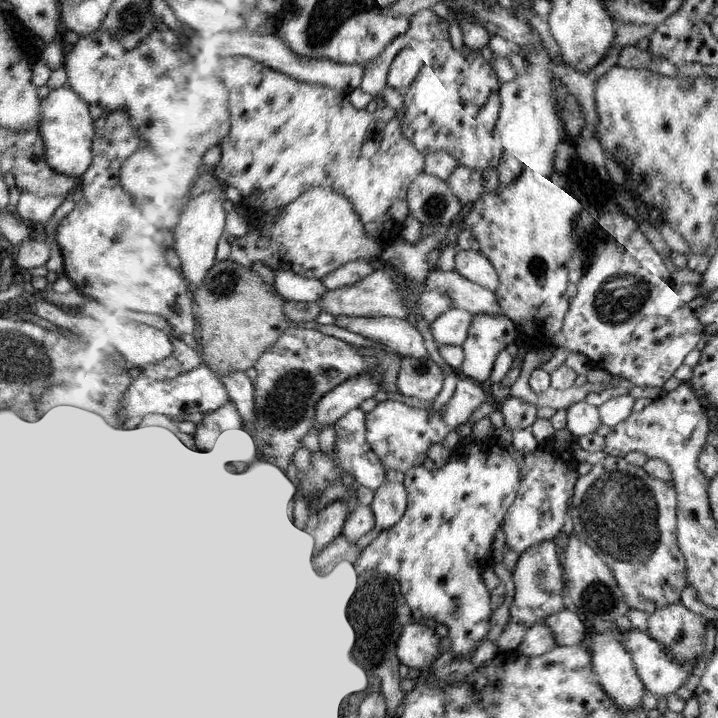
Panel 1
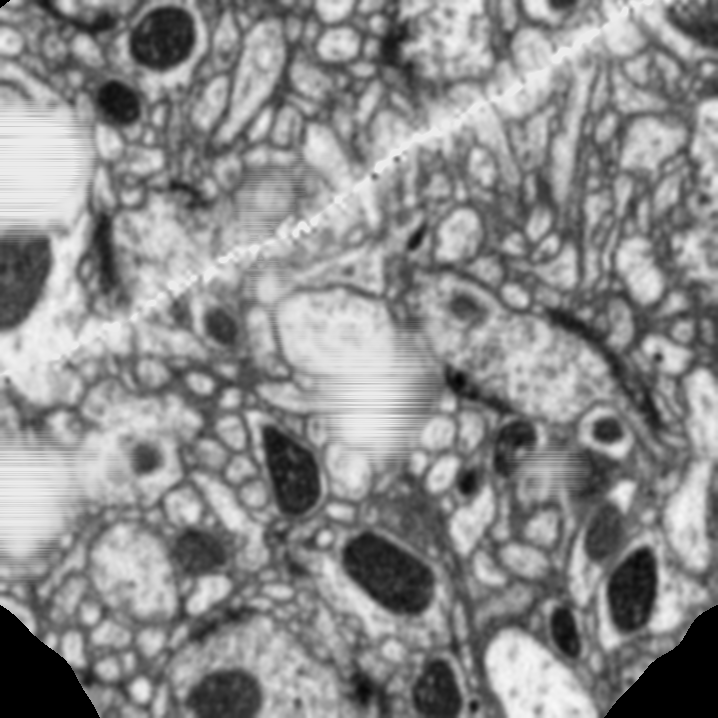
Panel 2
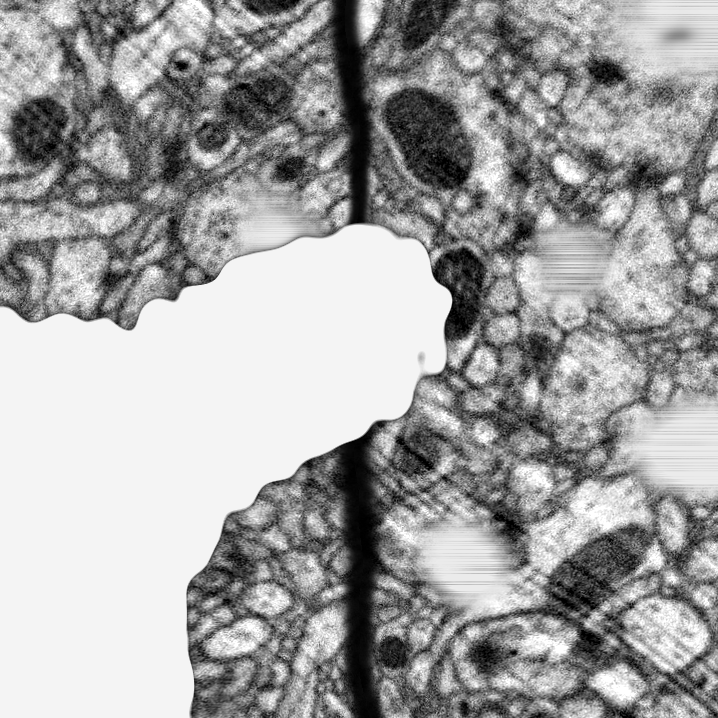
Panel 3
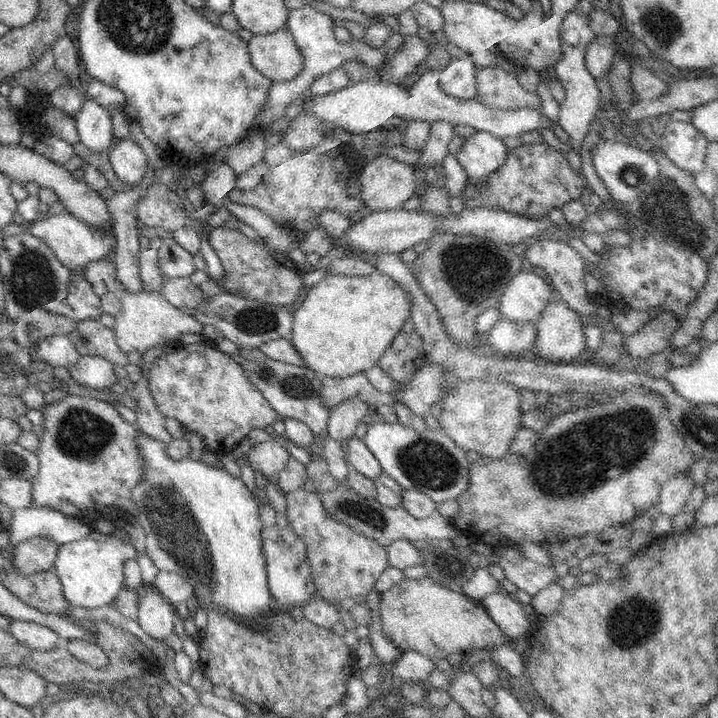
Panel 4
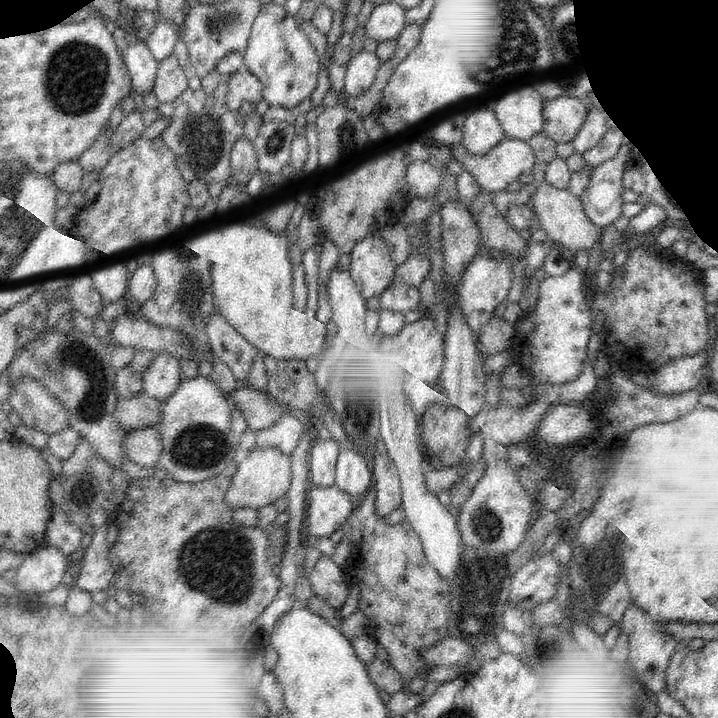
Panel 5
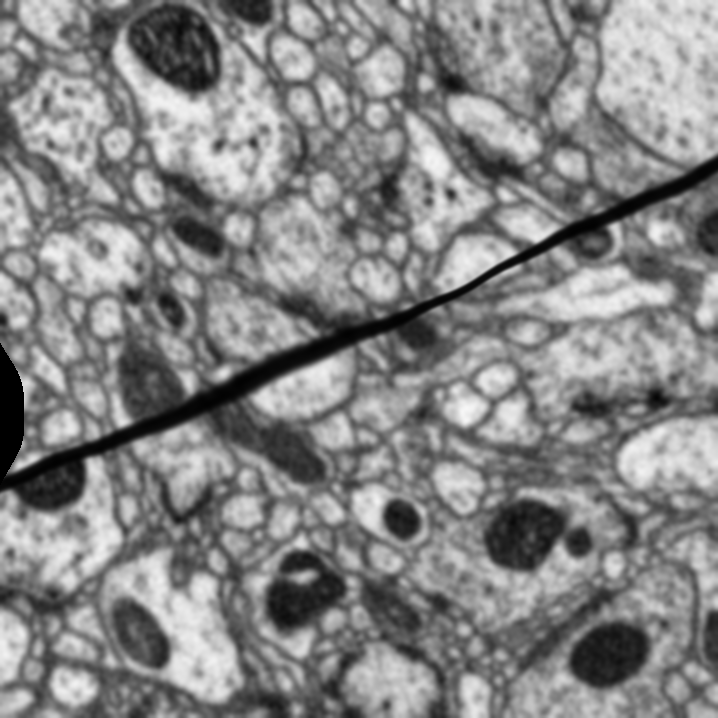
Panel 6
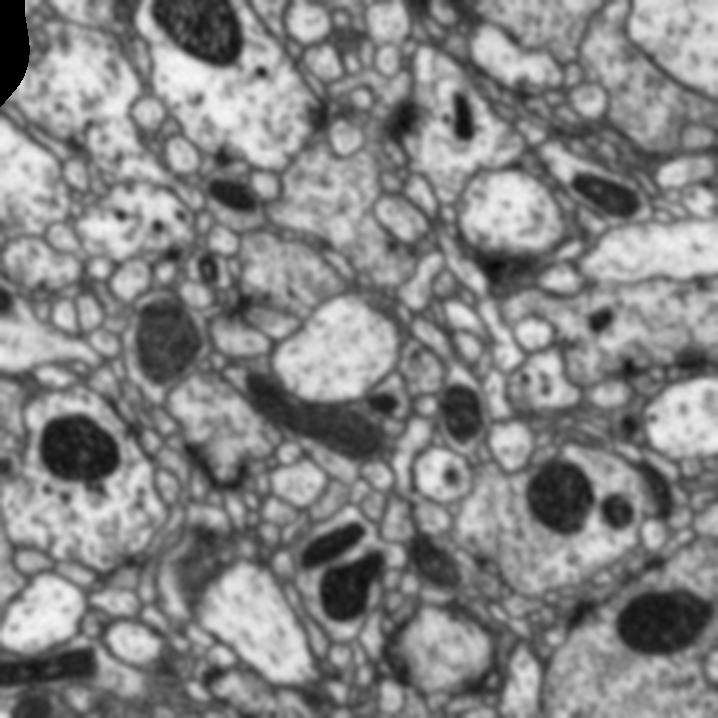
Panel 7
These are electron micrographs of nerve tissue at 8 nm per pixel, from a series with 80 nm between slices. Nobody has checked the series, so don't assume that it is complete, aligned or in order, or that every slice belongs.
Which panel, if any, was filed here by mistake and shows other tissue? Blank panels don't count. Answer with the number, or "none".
1

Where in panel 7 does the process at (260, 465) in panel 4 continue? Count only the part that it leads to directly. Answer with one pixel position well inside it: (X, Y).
(301, 485)

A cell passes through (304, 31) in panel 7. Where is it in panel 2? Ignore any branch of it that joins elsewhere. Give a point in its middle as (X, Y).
(532, 49)

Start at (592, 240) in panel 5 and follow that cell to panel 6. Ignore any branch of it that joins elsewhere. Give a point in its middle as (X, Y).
(386, 73)

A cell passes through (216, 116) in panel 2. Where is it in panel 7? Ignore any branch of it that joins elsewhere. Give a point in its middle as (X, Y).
(134, 278)

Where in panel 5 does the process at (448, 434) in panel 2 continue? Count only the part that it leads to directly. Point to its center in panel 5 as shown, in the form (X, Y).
(351, 473)

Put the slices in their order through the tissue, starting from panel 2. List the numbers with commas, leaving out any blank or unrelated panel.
2, 3, 4, 5, 6, 7

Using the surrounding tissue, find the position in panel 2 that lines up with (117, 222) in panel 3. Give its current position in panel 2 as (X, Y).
(634, 320)

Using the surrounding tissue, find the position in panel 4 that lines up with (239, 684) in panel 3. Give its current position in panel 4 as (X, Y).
(47, 116)

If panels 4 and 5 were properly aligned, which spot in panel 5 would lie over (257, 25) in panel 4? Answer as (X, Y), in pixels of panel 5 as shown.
(508, 111)

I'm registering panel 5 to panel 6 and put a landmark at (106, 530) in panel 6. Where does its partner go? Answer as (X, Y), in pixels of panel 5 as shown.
(43, 164)

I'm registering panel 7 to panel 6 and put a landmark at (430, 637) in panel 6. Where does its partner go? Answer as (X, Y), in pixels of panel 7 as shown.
(477, 595)

